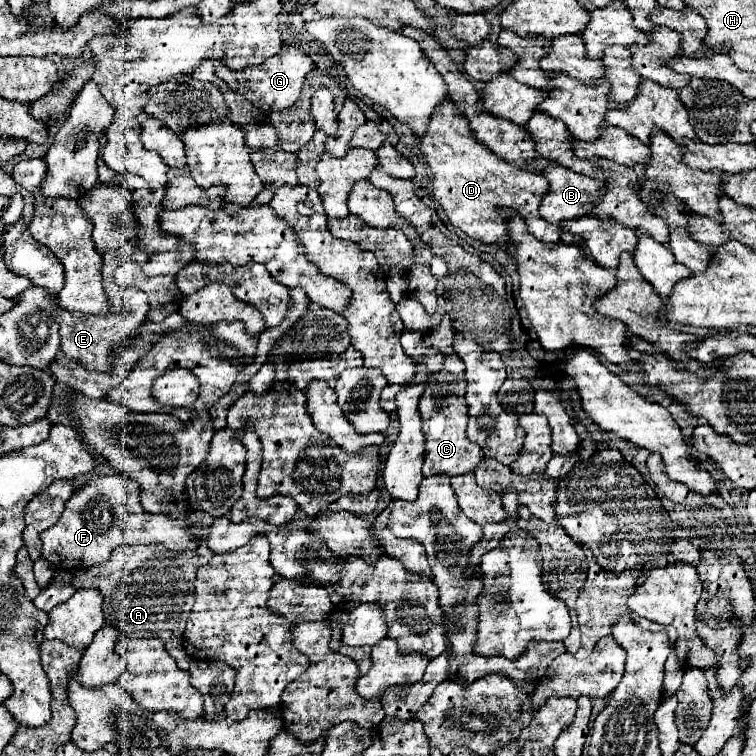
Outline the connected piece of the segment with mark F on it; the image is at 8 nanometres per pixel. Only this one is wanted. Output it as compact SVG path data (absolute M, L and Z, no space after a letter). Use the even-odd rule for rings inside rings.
M106 474L106 476L94 476L90 478L82 488L78 488L72 498L66 502L66 508L60 516L60 520L44 530L40 534L40 540L44 544L42 558L46 558L54 568L90 568L94 564L106 562L114 548L126 546L126 544L164 544L174 552L186 550L190 546L190 530L188 530L188 518L170 520L162 514L148 514L140 504L140 484L122 476L122 474Z

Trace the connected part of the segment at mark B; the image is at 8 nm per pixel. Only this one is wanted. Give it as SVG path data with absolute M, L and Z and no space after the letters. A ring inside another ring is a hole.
M558 164L546 168L544 176L550 182L550 192L542 200L540 216L550 224L592 214L596 202L600 202L604 194L602 180L576 174Z

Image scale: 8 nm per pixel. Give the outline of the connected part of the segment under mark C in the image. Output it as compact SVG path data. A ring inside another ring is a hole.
M446 354L444 370L438 374L438 380L430 382L420 398L420 414L430 414L430 432L426 434L426 460L424 476L432 474L468 474L482 460L482 448L466 438L468 424L468 404L464 398L466 378L464 362L456 354Z

